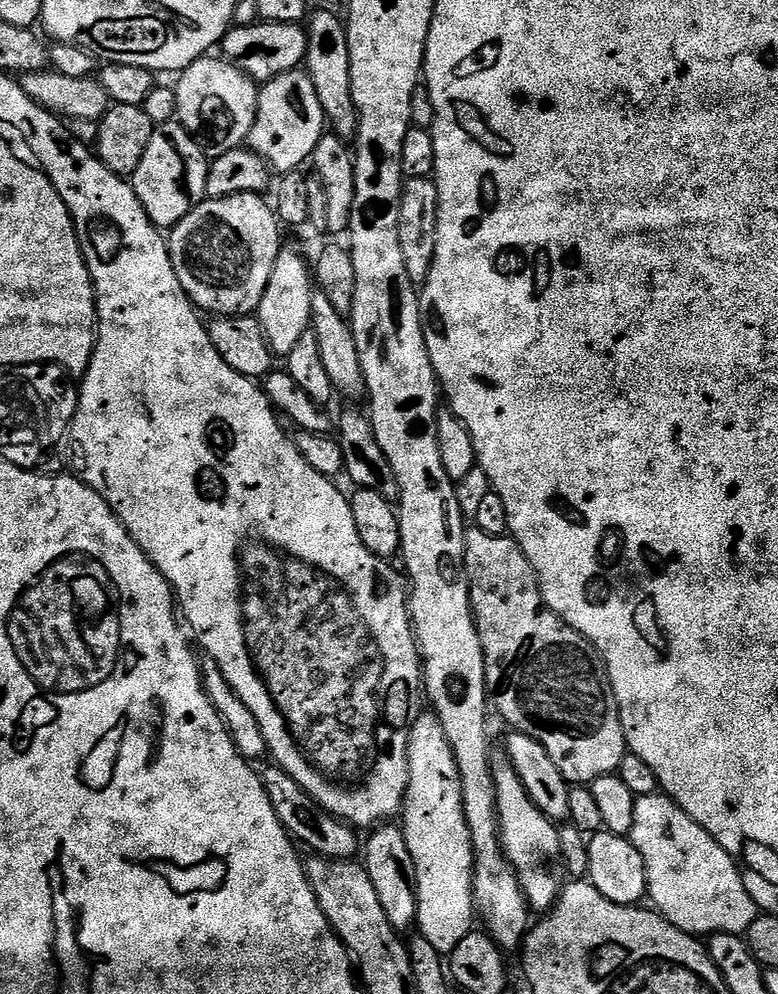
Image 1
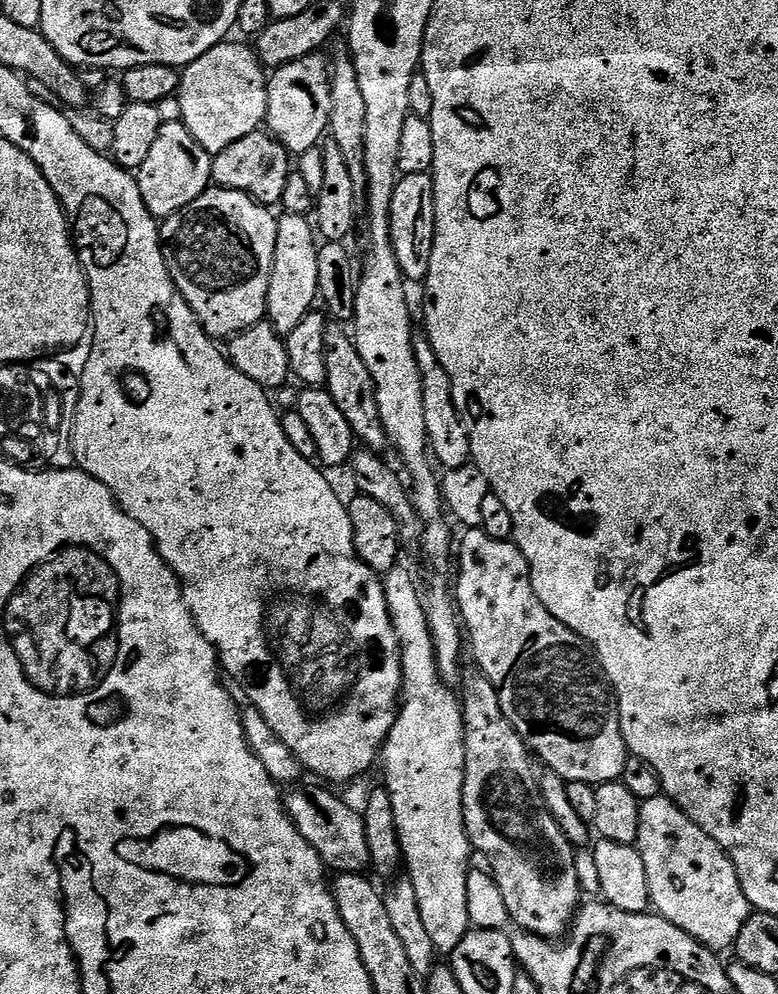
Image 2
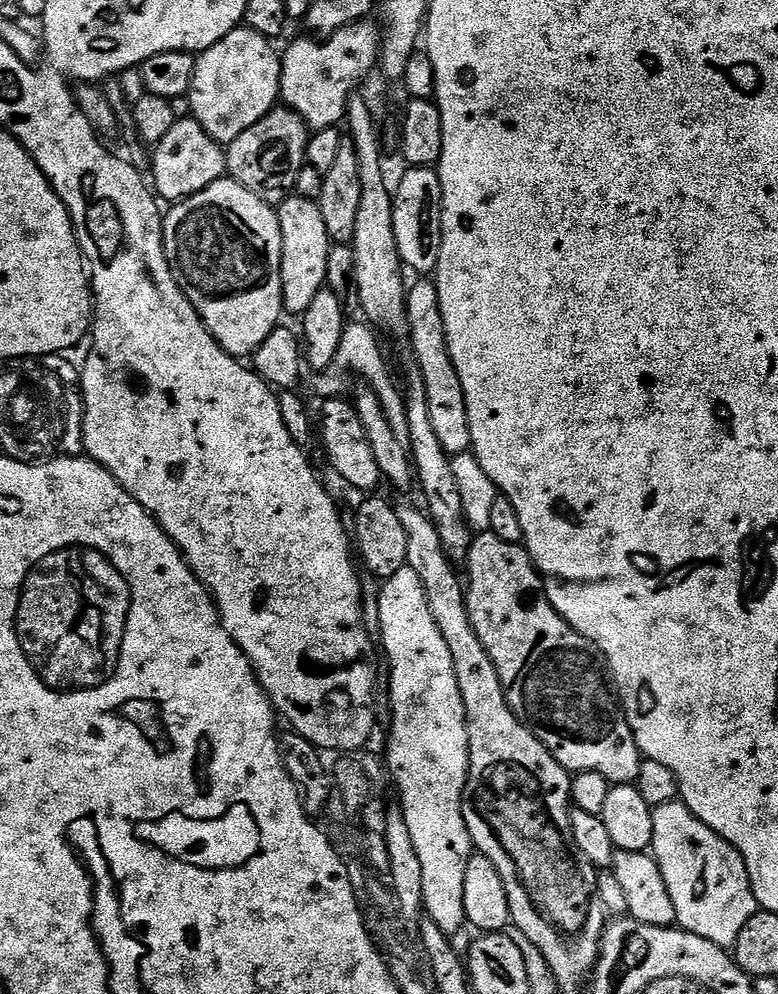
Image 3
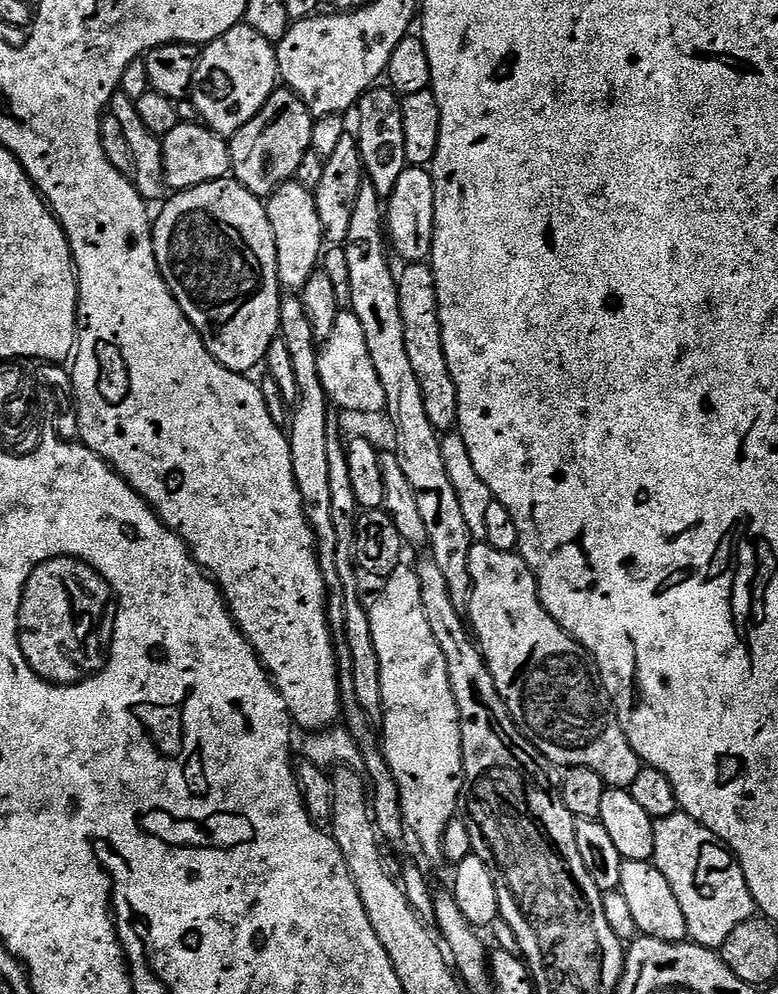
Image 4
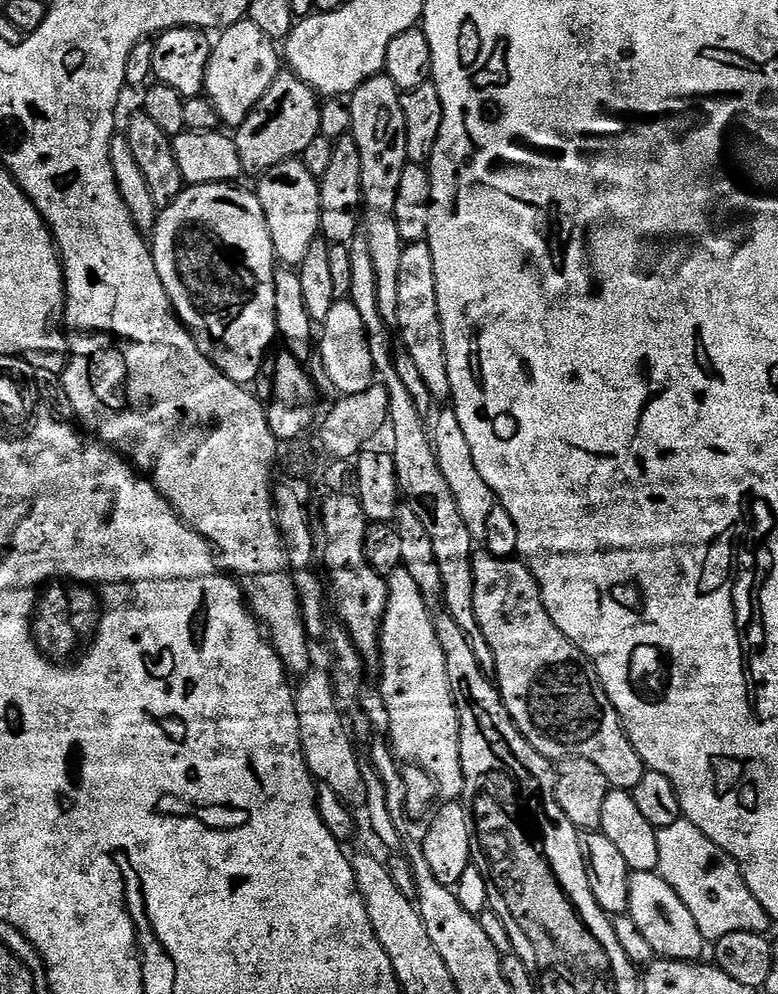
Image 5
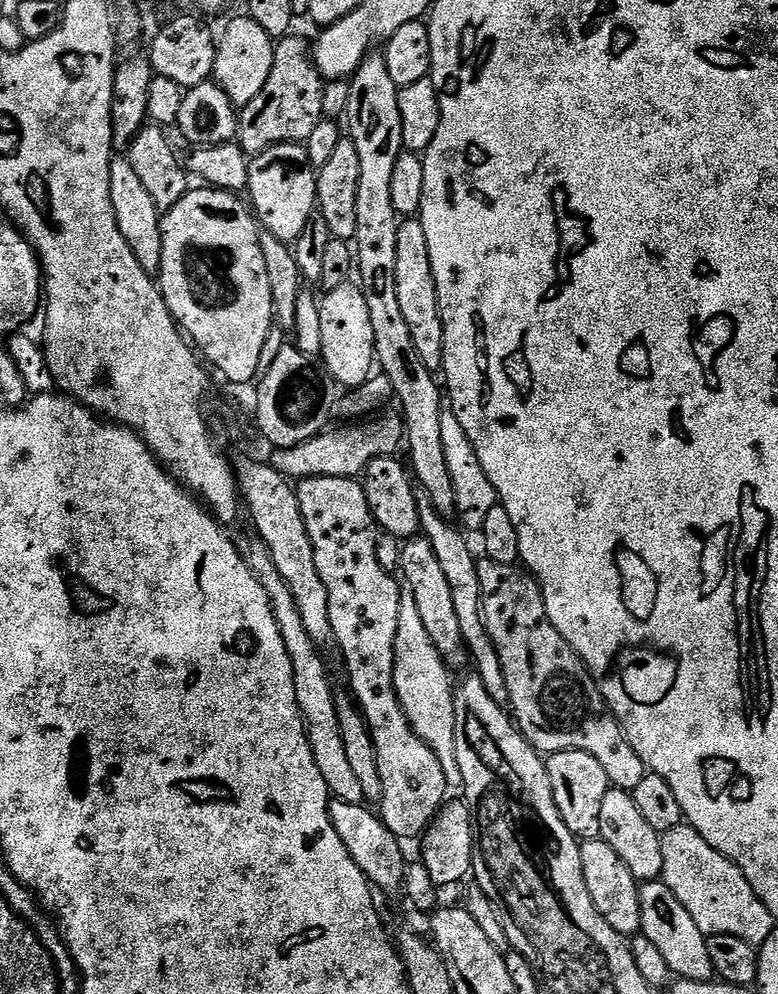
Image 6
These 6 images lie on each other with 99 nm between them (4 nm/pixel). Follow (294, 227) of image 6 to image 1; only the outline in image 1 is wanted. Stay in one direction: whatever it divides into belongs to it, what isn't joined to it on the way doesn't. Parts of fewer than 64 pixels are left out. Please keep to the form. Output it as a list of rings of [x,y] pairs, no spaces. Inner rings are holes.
[[[288,246],[281,247],[274,262],[274,270],[270,274],[270,282],[266,286],[266,294],[262,294],[258,309],[258,319],[268,339],[268,345],[280,358],[286,358],[290,350],[294,350],[298,338],[310,331],[312,322],[314,276],[310,271],[309,261],[297,249],[296,252]]]

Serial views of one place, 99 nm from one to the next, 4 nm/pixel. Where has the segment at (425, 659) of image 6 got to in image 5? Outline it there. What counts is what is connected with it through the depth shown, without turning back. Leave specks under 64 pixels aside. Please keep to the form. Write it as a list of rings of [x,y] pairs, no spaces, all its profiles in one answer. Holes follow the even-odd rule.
[[[402,566],[387,573],[388,601],[386,614],[380,627],[380,696],[384,699],[384,712],[388,715],[387,739],[391,749],[405,765],[421,768],[436,783],[436,791],[445,801],[459,801],[464,794],[464,775],[460,761],[460,719],[456,699],[450,690],[450,678],[446,678],[446,654],[438,646],[436,621],[428,613],[429,601],[424,599],[418,582]]]

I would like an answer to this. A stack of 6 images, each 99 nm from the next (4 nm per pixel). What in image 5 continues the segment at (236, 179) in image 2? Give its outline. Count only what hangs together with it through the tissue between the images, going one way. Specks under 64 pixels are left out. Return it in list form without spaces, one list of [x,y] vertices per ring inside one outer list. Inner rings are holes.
[[[281,70],[270,82],[270,90],[262,94],[252,113],[235,129],[234,139],[244,172],[263,174],[282,162],[303,157],[306,146],[321,135],[320,107],[321,101],[309,84],[302,82],[295,72]]]

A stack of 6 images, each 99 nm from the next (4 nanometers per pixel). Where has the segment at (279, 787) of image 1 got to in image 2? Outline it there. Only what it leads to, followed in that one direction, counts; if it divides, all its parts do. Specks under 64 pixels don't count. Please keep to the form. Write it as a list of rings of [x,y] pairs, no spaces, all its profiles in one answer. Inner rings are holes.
[[[296,786],[289,792],[292,793],[286,796],[288,816],[302,838],[306,838],[306,842],[310,842],[310,846],[314,846],[316,853],[324,859],[325,869],[332,871],[333,868],[336,874],[367,873],[372,860],[363,815],[324,788],[307,792],[304,786]]]

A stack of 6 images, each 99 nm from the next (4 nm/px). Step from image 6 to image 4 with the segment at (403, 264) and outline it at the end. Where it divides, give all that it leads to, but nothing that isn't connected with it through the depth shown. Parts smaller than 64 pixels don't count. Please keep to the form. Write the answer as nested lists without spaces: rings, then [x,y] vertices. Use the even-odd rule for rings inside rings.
[[[408,262],[403,267],[399,269],[396,285],[402,310],[402,330],[406,334],[406,355],[410,358],[414,375],[418,377],[418,386],[422,386],[422,406],[426,406],[426,418],[430,418],[430,426],[434,426],[437,433],[447,434],[458,424],[458,390],[454,386],[454,378],[450,374],[442,346],[434,274],[424,262]]]

